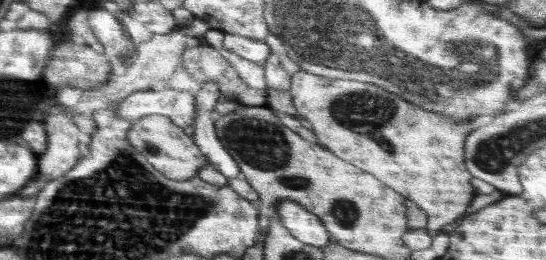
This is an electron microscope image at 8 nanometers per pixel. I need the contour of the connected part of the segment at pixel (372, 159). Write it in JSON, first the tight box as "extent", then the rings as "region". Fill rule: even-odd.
{"extent":[289,71,482,237],"region":[[[306,71],[291,76],[289,93],[294,108],[312,122],[314,132],[334,156],[374,174],[428,214],[425,230],[434,237],[446,224],[462,218],[476,192],[464,166],[464,142],[482,120],[454,122],[386,92],[374,84],[331,79]],[[392,98],[396,98],[392,102]],[[372,108],[372,122],[370,122]]]}

